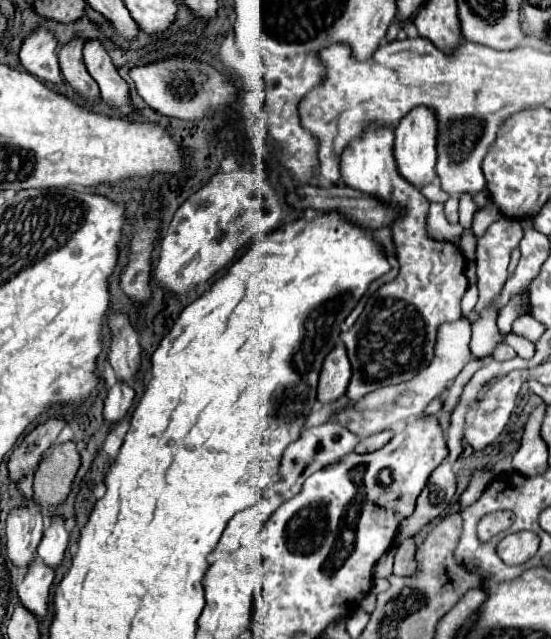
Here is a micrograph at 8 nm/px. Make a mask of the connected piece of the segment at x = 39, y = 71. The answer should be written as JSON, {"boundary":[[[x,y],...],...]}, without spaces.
{"boundary":[[[48,30],[32,32],[20,48],[20,64],[38,80],[62,84],[62,74],[56,56],[56,40]]]}

